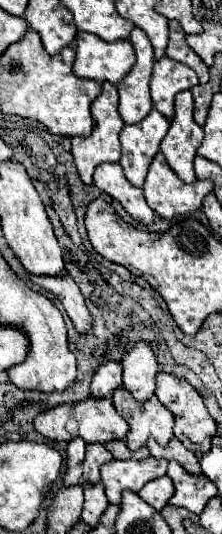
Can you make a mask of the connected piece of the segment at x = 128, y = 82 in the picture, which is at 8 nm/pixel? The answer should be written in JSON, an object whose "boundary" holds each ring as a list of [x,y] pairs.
{"boundary":[[[135,28],[129,36],[135,52],[137,52],[137,62],[133,70],[117,84],[119,90],[119,114],[125,124],[137,124],[143,120],[153,104],[151,104],[151,94],[149,94],[149,80],[153,74],[153,48],[151,40],[141,28]]]}

